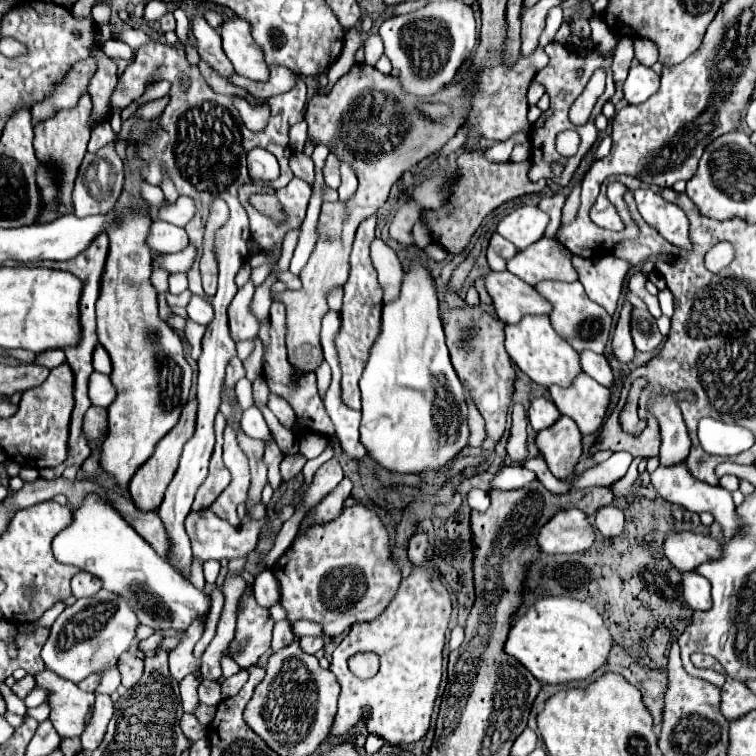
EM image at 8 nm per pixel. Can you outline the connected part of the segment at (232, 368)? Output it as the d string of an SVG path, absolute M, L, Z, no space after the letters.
M231 360L227 366L227 376L225 376L225 388L233 390L237 380L241 380L245 376L245 368L241 364L241 360Z

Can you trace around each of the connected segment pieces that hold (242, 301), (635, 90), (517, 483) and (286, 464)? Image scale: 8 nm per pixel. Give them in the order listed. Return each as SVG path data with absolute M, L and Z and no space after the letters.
M249 279L244 286L238 289L237 296L233 298L233 302L229 306L229 330L231 330L231 338L235 342L253 338L259 332L259 322L257 322L257 318L253 318L253 314L249 310L249 302L251 302L254 292L255 286Z
M633 64L623 84L623 98L629 104L641 104L659 90L659 76L641 64Z
M506 466L496 473L490 482L489 490L501 488L501 490L511 490L511 488L523 488L525 484L533 482L535 474L531 470L525 470L523 466Z
M303 454L285 456L283 462L281 462L281 476L283 476L283 480L291 480L291 478L295 478L295 476L303 470L305 462L307 462L307 458L305 458Z

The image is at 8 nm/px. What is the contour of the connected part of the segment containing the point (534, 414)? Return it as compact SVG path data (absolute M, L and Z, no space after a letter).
M533 398L531 400L531 406L529 406L529 422L531 422L531 426L533 426L535 432L545 430L559 416L561 416L561 412L557 410L557 406L551 400L547 400L547 398Z

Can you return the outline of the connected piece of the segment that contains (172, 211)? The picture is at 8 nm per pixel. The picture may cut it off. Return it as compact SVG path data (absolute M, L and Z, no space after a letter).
M179 196L175 204L167 206L167 210L159 210L157 218L175 226L185 226L193 218L193 214L195 214L193 200L187 196Z

